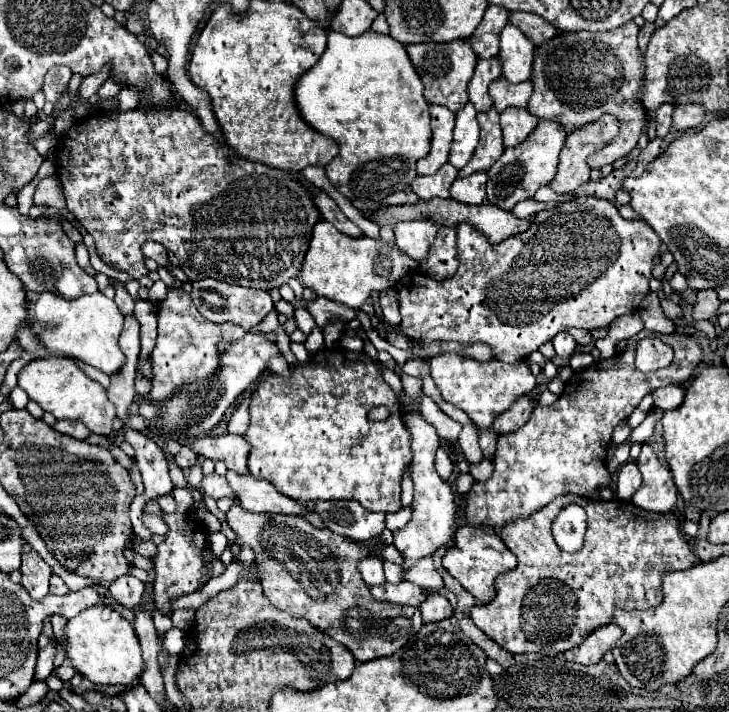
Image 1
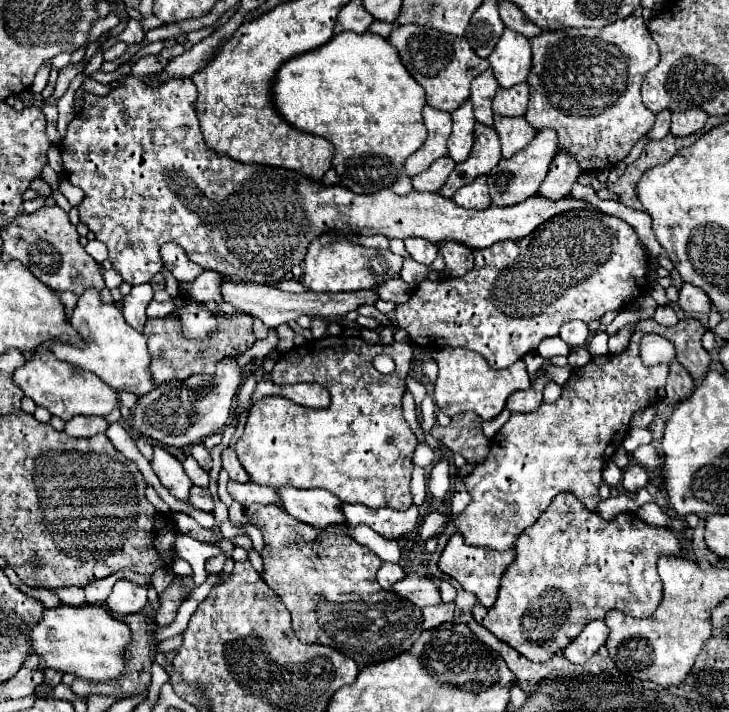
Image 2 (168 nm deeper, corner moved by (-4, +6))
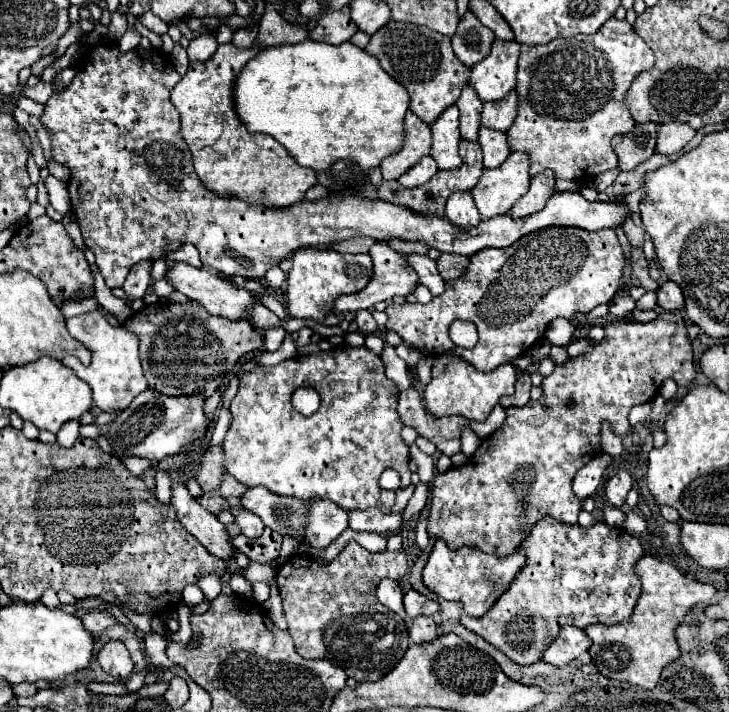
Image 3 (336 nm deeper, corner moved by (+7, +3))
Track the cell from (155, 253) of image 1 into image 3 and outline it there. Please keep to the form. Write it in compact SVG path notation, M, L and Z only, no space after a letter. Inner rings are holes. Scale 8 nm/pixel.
M183 244L179 250L169 252L165 256L165 262L167 262L167 268L173 268L173 264L177 264L177 262L187 262L191 266L201 268L201 260L199 260L197 248L193 248L193 244Z

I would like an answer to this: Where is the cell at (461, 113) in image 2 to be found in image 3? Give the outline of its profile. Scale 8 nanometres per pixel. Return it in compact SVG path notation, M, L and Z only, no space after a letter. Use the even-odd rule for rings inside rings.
M457 106L447 108L433 124L431 124L431 132L433 132L433 146L431 146L431 156L435 158L435 162L439 164L441 170L449 170L449 168L457 168L461 164L461 156L459 156L459 110Z

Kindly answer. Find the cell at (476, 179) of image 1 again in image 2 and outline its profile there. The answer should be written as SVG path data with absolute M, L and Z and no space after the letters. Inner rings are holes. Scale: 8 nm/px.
M478 177L474 179L470 185L464 185L460 191L456 191L456 195L452 197L456 205L464 207L464 209L486 209L490 207L490 195L488 195L488 185L486 185L486 177Z

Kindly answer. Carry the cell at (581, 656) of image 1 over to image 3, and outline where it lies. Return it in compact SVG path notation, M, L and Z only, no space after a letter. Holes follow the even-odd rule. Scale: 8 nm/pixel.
M565 626L565 628L561 628L557 640L545 650L543 660L561 668L561 666L567 666L569 662L573 662L589 646L591 646L591 640L581 628Z

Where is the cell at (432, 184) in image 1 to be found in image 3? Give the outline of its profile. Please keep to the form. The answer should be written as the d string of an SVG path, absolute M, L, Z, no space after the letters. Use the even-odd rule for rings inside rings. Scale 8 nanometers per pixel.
M425 156L409 172L405 172L397 182L403 184L405 188L415 188L415 186L421 186L421 184L429 182L435 176L437 170L439 170L437 162L431 156Z

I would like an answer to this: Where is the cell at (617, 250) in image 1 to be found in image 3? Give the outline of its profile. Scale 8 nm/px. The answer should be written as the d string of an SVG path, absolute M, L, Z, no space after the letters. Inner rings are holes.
M571 226L541 228L537 232L527 234L525 238L519 238L509 248L485 248L473 254L469 258L469 268L465 276L445 282L445 292L441 296L435 296L429 304L389 304L385 310L389 316L387 330L397 332L405 344L411 344L423 354L453 352L463 360L469 360L469 364L473 364L479 372L491 372L497 366L525 354L533 344L543 340L547 324L557 316L573 320L577 312L587 314L595 306L609 304L621 286L623 268L625 254L615 230L611 228L597 232L587 232L583 228ZM453 320L467 320L477 326L479 340L471 350L455 346L449 338L449 326Z

